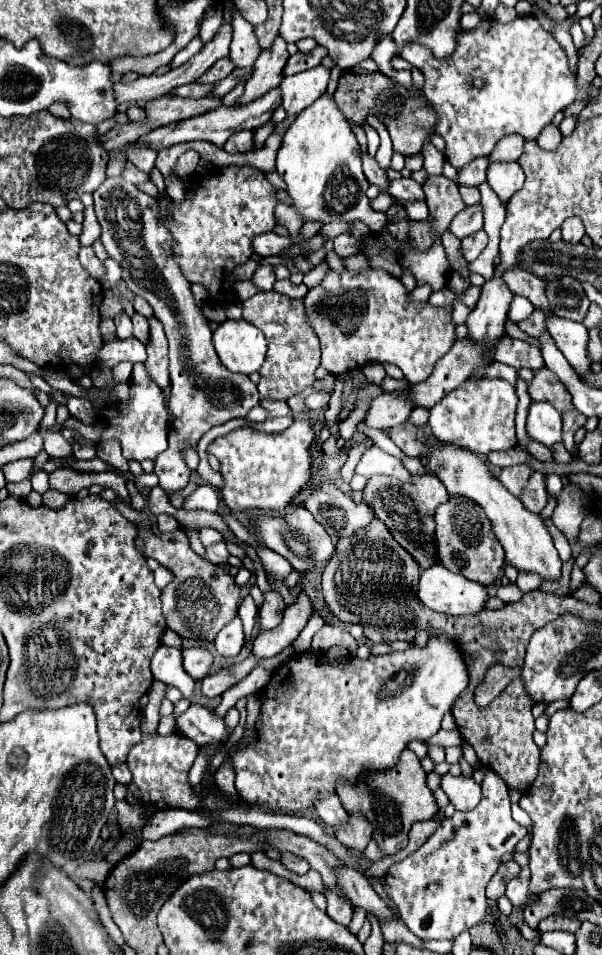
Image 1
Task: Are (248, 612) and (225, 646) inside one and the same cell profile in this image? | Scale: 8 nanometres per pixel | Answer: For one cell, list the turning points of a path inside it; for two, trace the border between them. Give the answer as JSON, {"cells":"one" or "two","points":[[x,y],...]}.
{"cells":"two","points":[[237,615],[241,616],[246,640]]}

